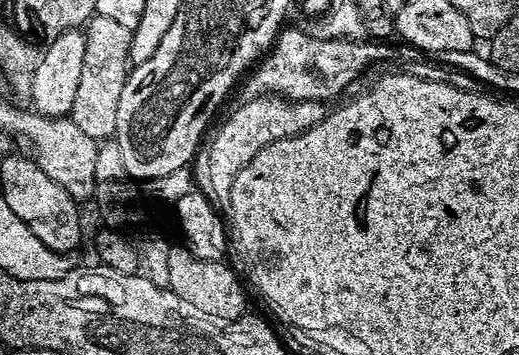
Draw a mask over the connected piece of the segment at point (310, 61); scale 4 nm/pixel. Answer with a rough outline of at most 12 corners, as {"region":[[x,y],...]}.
{"region":[[286,26],[248,92],[340,96],[370,42]]}

